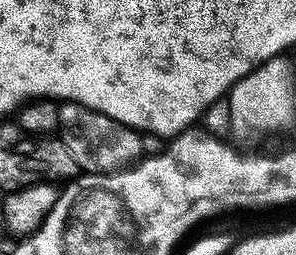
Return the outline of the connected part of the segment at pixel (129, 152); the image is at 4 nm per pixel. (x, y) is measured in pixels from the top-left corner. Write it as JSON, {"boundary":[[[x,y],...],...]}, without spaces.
{"boundary":[[[66,102],[61,105],[58,132],[62,145],[72,158],[76,158],[79,169],[86,174],[107,176],[109,172],[124,172],[144,156],[143,133],[79,104]]]}

